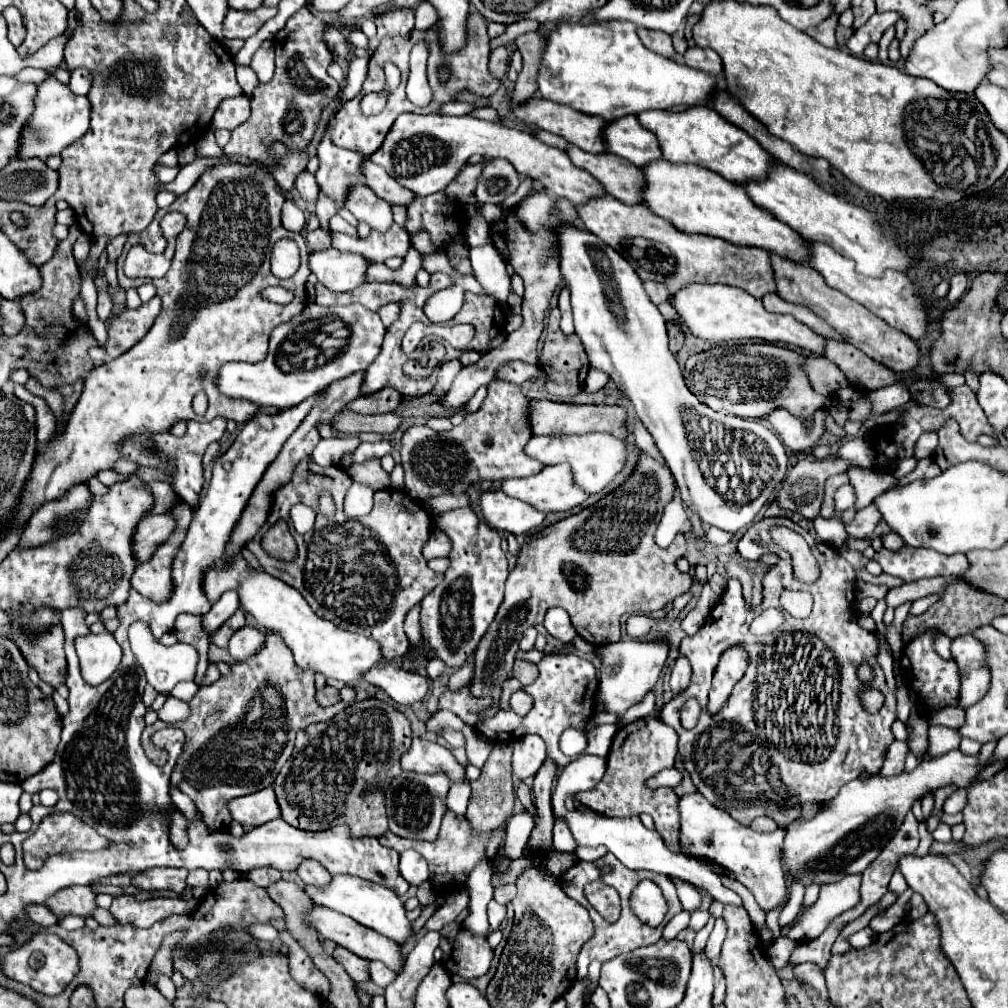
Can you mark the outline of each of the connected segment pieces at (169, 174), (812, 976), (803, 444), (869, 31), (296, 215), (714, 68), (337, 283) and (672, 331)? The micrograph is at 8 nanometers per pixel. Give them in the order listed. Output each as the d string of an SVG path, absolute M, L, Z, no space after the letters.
M155 164L155 168L153 168L153 174L157 176L159 182L171 182L177 176L177 172L179 172L179 168L169 168L169 166L157 166Z
M789 962L787 968L791 968L793 976L799 981L810 984L822 1000L829 1001L824 975L821 974L821 970L817 970L817 966L807 964L807 962L803 962L803 964L793 964L793 966L791 966L791 962Z
M777 408L767 416L771 428L777 432L779 440L793 452L805 452L811 450L813 446L817 446L817 442L821 440L823 432L825 432L825 410L817 410L813 416L813 430L809 434L805 434L805 426L801 424L801 420L793 414L789 414L785 408Z
M883 12L883 14L875 14L873 18L869 18L869 22L863 28L855 30L855 34L849 38L847 42L849 50L855 56L863 56L863 48L871 42L879 42L883 32L897 22L897 16L899 16L897 12Z
M287 200L283 204L283 226L291 232L301 232L303 226L305 226L303 210L297 204L293 204L291 200Z
M689 48L685 52L685 64L689 68L695 68L695 70L701 70L701 72L707 72L711 76L719 76L723 72L723 64L721 64L721 58L709 50L709 48Z
M333 248L311 252L309 268L317 280L333 292L349 292L365 282L369 262L357 254L345 254Z
M667 322L667 330L669 330L669 348L671 348L673 354L677 354L677 352L681 350L681 346L683 346L685 336L683 336L683 332L679 330L679 326L673 324L673 322Z

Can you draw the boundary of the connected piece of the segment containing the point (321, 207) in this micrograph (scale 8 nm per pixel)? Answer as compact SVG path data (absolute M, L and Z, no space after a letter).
M319 194L319 200L317 200L317 218L319 218L323 230L325 230L325 222L329 222L331 216L335 216L335 212L337 212L337 208L333 206L333 200L329 200L323 194Z

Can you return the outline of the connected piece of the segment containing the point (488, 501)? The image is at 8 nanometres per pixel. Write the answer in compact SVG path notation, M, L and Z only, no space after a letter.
M501 490L495 492L483 492L479 496L479 508L483 520L501 532L511 534L523 534L531 528L537 528L545 514L531 510L531 506L525 506L525 502L517 498L509 498Z

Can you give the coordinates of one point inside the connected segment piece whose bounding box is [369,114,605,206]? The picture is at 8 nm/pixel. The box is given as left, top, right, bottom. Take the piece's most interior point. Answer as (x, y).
(423, 153)

